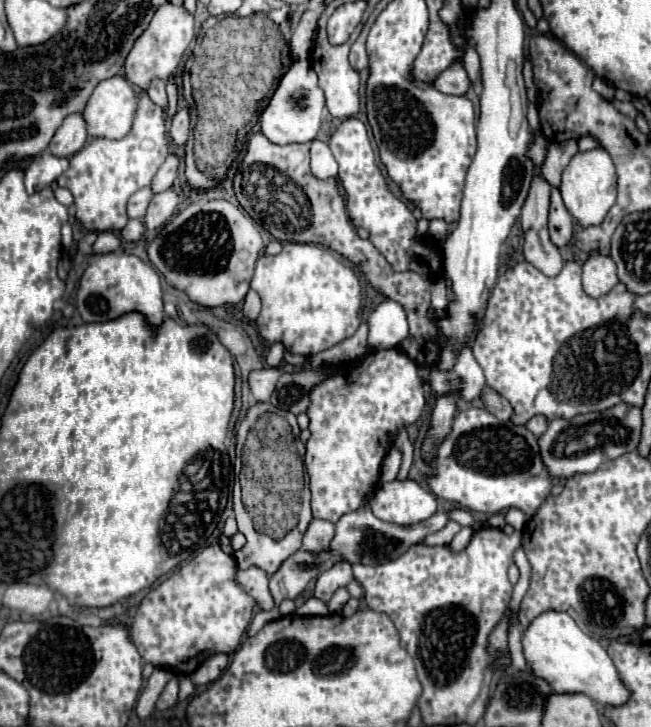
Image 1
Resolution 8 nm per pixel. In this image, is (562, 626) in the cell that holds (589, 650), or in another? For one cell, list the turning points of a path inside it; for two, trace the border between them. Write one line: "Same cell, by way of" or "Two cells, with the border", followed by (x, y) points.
Same cell, by way of (575, 640)

